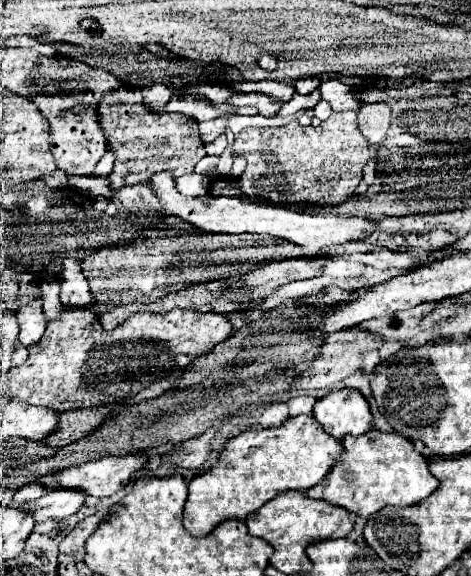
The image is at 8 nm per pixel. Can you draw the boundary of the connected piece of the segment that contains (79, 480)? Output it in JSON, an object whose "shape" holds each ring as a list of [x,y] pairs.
{"shape":[[[139,452],[139,454],[127,454],[127,456],[105,456],[105,458],[99,458],[99,460],[93,460],[93,462],[85,462],[85,464],[79,464],[79,466],[71,466],[59,474],[53,474],[53,476],[43,476],[39,478],[39,482],[51,490],[55,488],[81,488],[85,490],[85,494],[89,496],[95,496],[95,498],[107,498],[107,496],[113,496],[117,490],[121,490],[129,476],[137,470],[143,468],[143,464],[147,462],[147,454],[145,452]]]}

